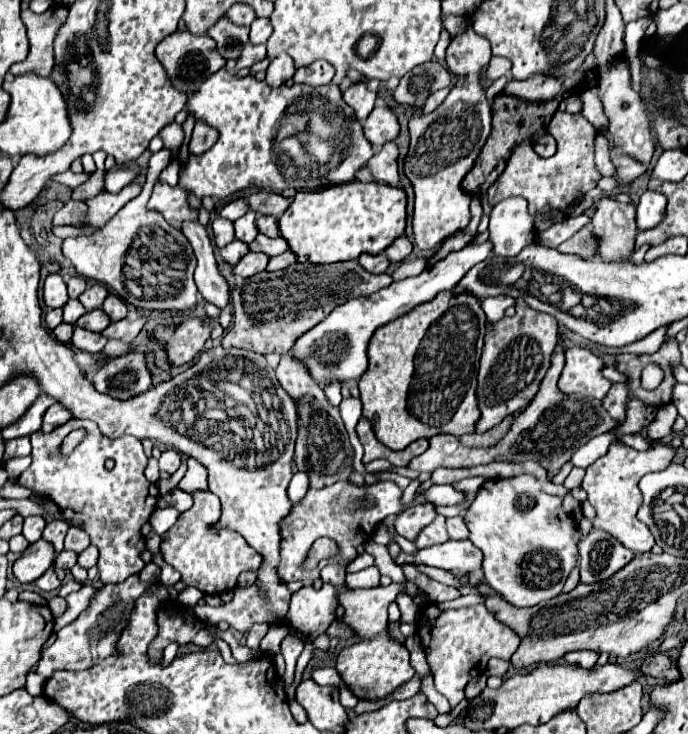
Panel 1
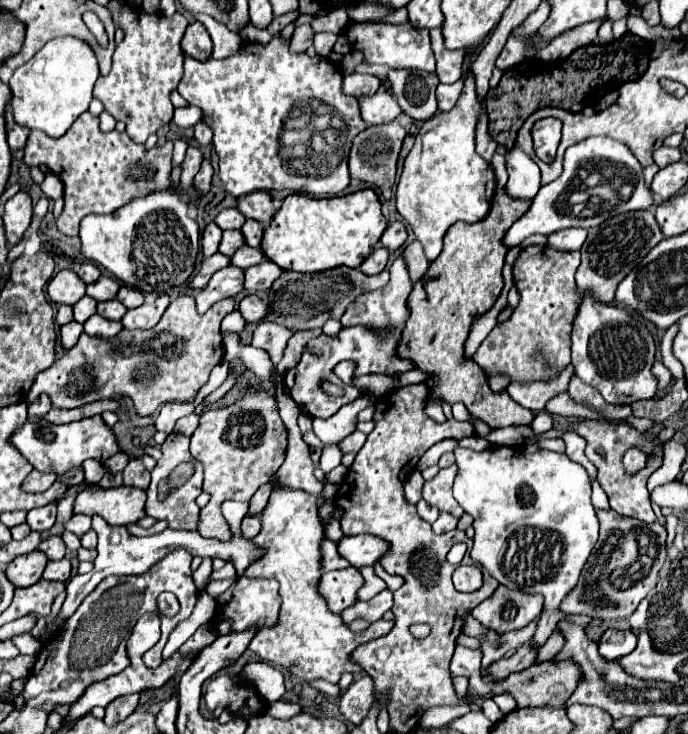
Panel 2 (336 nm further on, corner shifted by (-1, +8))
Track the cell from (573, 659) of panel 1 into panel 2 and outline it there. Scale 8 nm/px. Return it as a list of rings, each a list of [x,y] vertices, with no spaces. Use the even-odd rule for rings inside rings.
[[[610,628],[598,640],[598,652],[606,660],[616,660],[620,656],[626,656],[634,648],[636,648],[636,634],[630,632],[630,630],[626,632],[626,630],[614,630],[614,628]]]

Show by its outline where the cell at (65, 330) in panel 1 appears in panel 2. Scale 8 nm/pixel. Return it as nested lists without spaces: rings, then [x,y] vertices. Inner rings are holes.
[[[68,322],[60,328],[60,340],[62,340],[62,346],[64,348],[72,348],[76,342],[78,342],[78,336],[82,334],[82,324],[78,322]]]

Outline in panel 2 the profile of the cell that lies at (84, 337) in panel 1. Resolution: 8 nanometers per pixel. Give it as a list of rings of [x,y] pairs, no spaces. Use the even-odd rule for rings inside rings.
[[[98,314],[90,316],[86,322],[84,322],[84,332],[88,336],[98,336],[98,338],[114,338],[118,332],[122,330],[122,324],[120,322],[112,322],[112,320],[106,320]]]

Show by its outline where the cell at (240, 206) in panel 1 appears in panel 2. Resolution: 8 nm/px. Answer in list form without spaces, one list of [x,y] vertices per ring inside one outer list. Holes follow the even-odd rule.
[[[226,208],[222,210],[216,220],[214,220],[222,230],[234,230],[234,228],[242,228],[242,224],[246,222],[246,218],[242,216],[242,212],[238,208]]]

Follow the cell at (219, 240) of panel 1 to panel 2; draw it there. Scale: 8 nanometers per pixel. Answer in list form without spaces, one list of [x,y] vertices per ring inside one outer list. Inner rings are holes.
[[[210,222],[202,234],[202,254],[204,256],[216,254],[220,246],[220,238],[222,238],[222,228],[216,222]]]

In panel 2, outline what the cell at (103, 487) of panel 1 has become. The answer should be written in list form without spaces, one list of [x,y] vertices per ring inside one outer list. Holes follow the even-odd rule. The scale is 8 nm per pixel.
[[[90,416],[90,418],[82,418],[78,422],[60,424],[60,426],[56,426],[52,422],[46,422],[46,420],[26,422],[22,428],[16,430],[16,434],[10,438],[10,442],[30,460],[30,464],[38,472],[54,472],[58,476],[66,474],[66,470],[80,468],[82,462],[88,460],[88,458],[104,462],[110,456],[120,452],[116,434],[102,420],[102,416]]]

